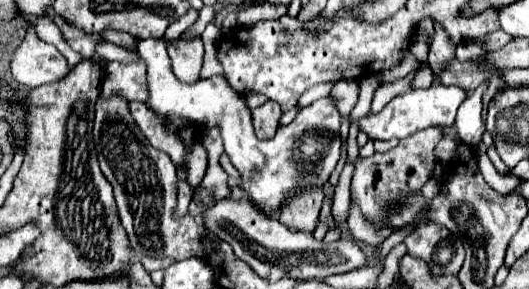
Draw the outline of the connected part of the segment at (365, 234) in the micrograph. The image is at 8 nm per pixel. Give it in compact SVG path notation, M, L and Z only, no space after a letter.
M351 199L351 205L349 205L347 223L349 223L351 235L353 235L357 241L363 241L363 243L368 243L372 246L381 245L396 230L395 228L389 227L382 229L374 227L363 217L363 213L361 213L359 207L353 203L353 199Z

